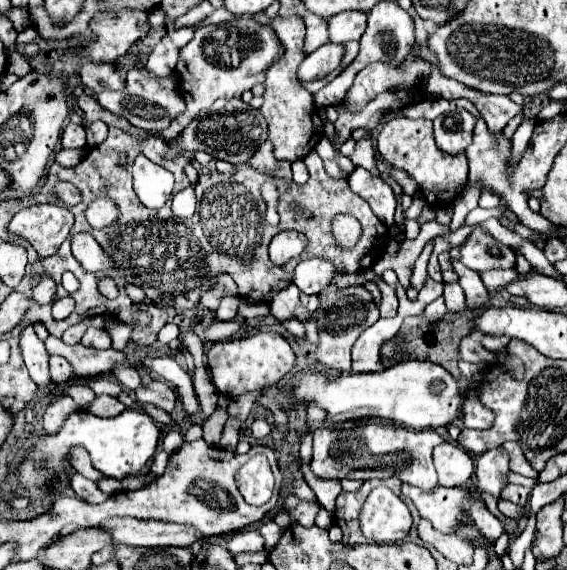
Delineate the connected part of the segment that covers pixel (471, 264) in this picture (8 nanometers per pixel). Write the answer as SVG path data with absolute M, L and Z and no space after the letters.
M472 226L472 234L458 246L460 262L476 272L494 268L514 268L516 254L494 240L482 226Z

